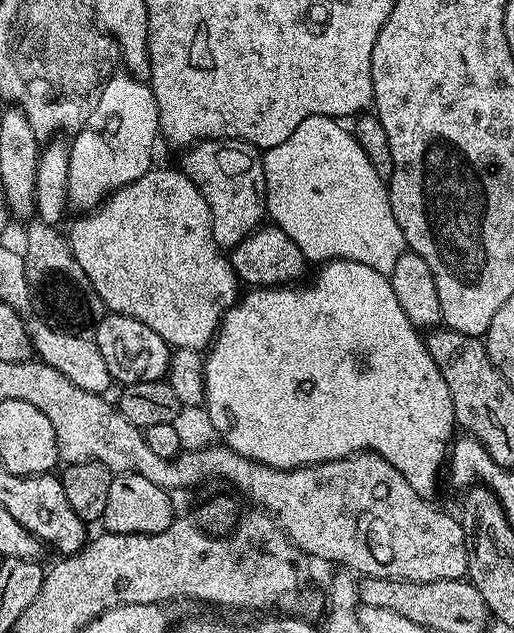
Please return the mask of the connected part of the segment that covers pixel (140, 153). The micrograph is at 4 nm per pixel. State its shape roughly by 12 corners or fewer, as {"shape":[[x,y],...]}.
{"shape":[[105,78],[69,142],[66,200],[93,210],[152,168],[145,80]]}

